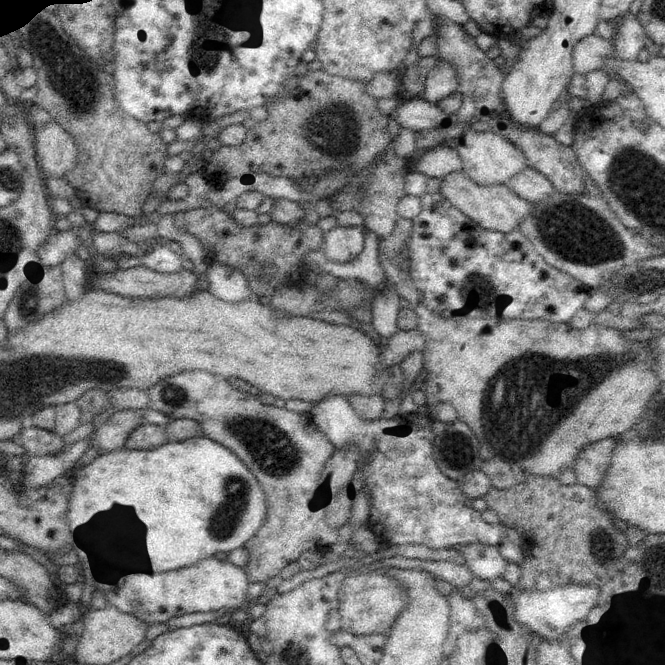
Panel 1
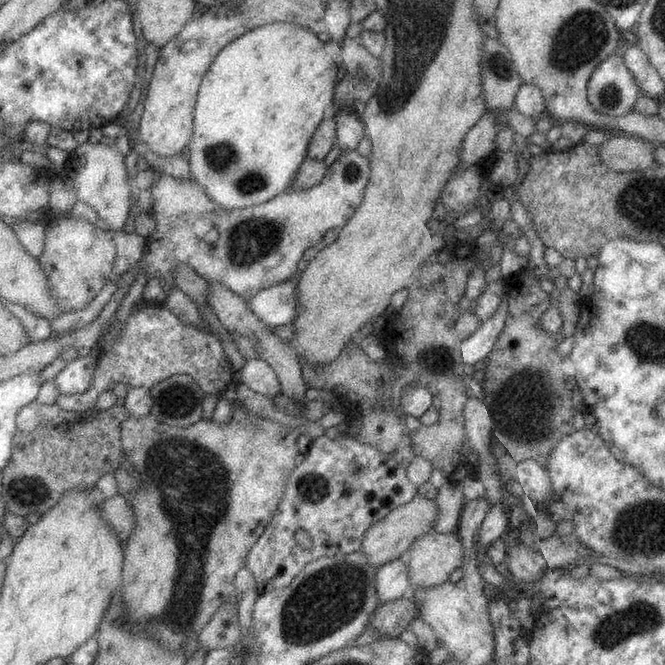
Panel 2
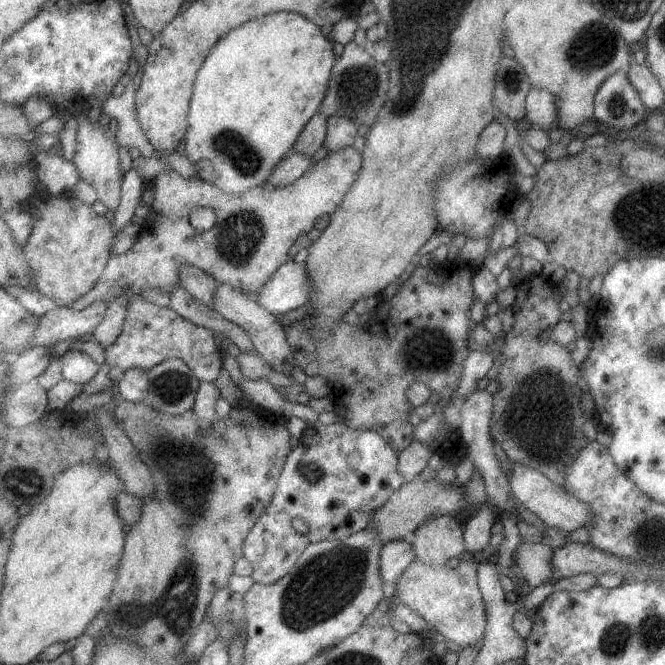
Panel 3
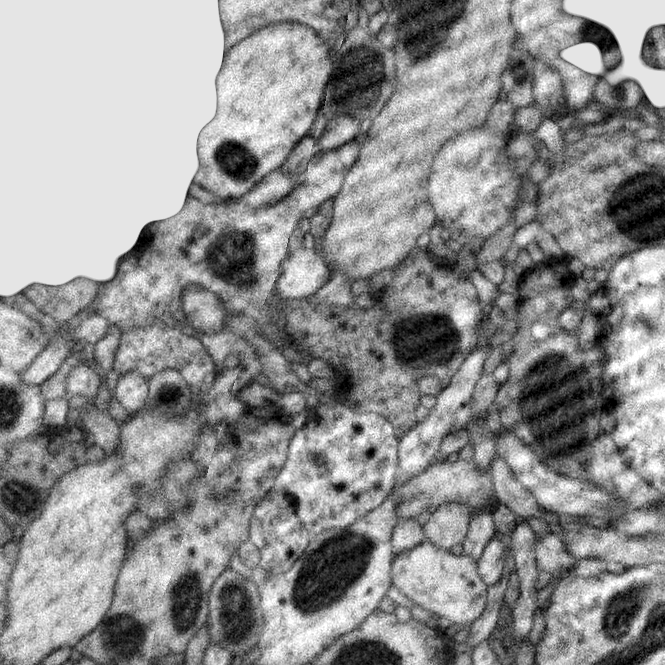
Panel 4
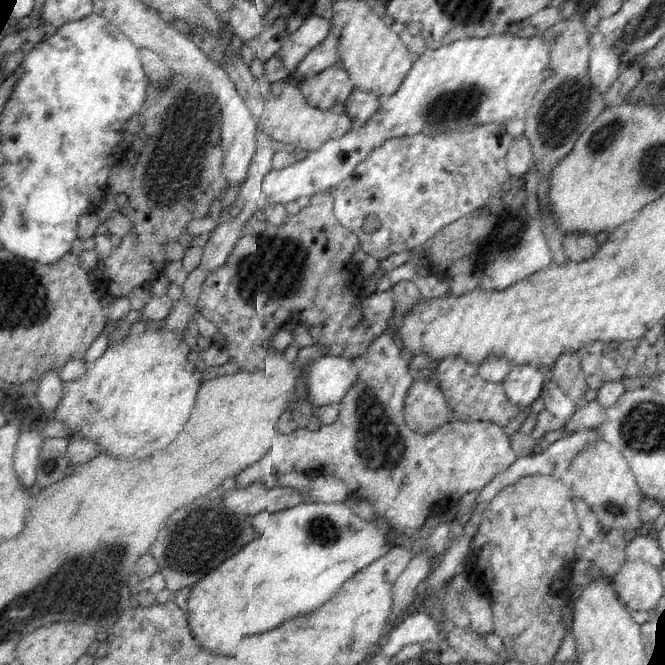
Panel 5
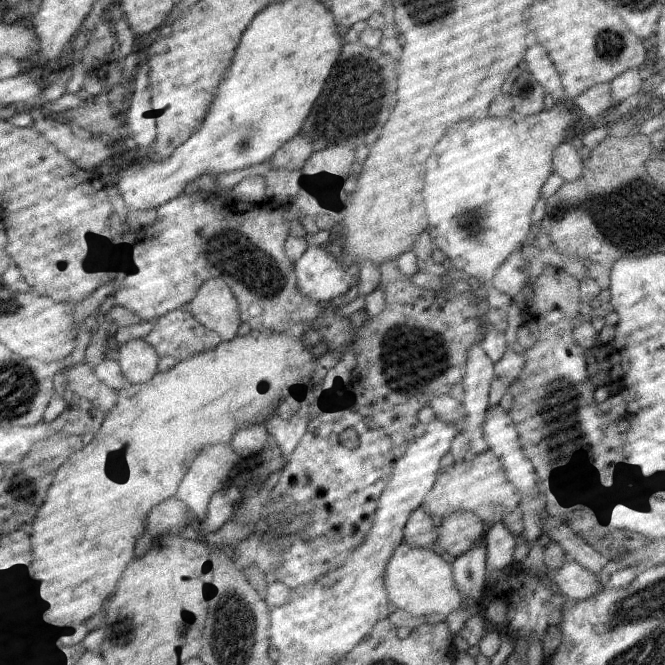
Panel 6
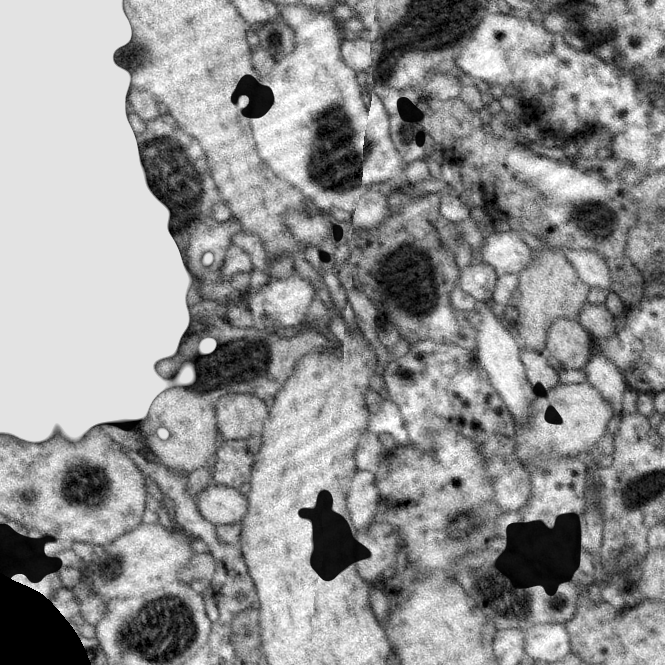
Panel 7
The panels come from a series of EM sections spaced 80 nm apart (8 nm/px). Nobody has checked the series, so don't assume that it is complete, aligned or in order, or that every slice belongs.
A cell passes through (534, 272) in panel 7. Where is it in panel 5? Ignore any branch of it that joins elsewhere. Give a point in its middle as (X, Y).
(285, 115)

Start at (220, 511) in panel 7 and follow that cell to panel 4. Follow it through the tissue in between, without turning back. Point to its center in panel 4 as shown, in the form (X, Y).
(132, 390)

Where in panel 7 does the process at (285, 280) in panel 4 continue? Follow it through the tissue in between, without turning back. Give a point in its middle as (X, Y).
(282, 303)

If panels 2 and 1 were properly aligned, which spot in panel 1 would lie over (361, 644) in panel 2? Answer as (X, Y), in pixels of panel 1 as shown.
(591, 179)

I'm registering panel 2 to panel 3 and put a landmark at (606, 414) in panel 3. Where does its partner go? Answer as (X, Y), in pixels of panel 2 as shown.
(600, 402)

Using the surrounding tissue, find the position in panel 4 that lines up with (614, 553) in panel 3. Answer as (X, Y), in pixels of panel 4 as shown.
(617, 541)

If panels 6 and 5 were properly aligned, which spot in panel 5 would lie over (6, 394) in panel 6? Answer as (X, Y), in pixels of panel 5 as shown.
(649, 426)

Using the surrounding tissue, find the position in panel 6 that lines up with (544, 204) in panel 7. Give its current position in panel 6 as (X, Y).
(557, 418)

